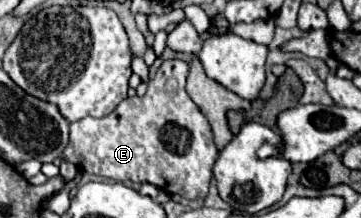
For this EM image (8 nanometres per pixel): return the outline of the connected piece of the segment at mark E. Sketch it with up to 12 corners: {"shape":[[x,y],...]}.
{"shape":[[163,61],[143,97],[71,123],[63,159],[207,197],[219,151]]}

